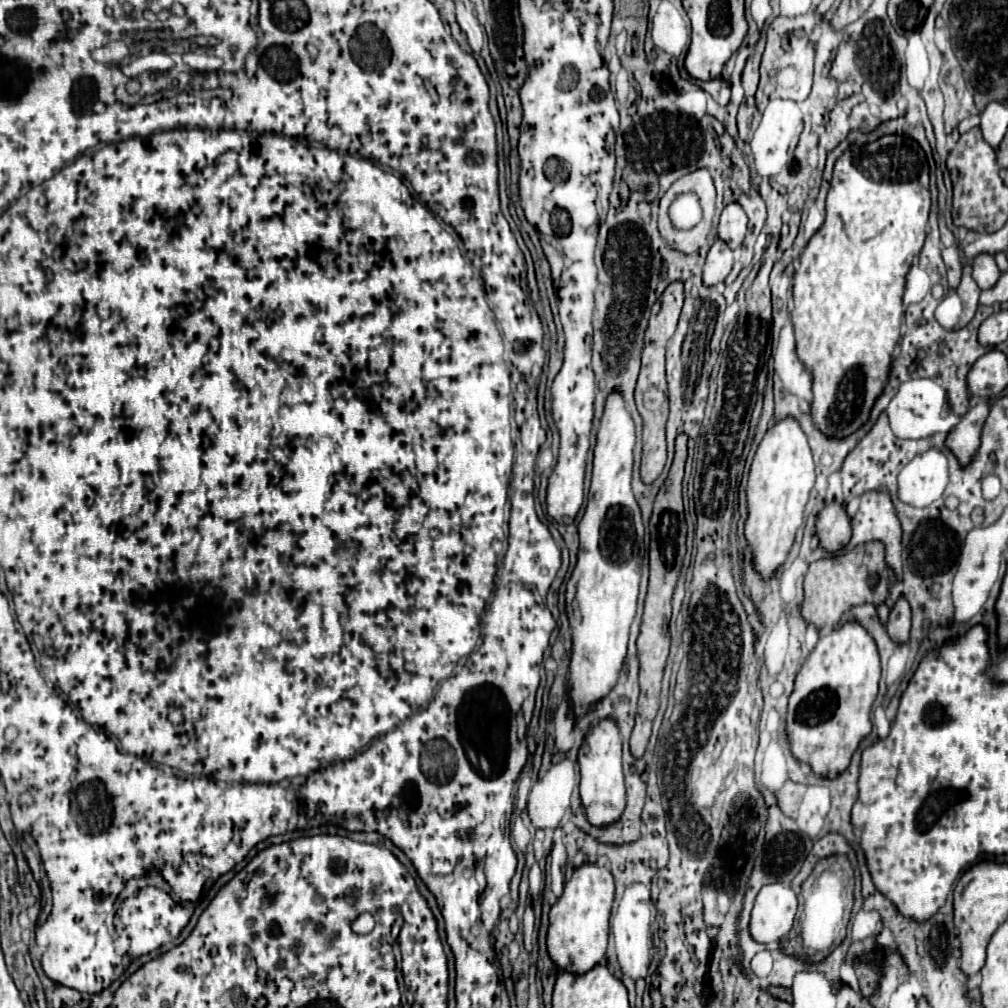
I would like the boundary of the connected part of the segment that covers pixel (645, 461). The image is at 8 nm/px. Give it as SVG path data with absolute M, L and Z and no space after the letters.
M680 280L672 282L664 294L658 298L658 302L652 306L650 314L650 326L646 330L646 346L642 354L642 370L636 386L636 406L638 412L644 420L644 432L642 432L642 442L644 442L644 452L642 452L642 466L640 474L646 484L654 482L664 464L666 464L666 420L668 420L668 384L666 384L666 368L664 368L664 354L666 354L666 342L674 334L678 316L682 310L684 302L684 284Z

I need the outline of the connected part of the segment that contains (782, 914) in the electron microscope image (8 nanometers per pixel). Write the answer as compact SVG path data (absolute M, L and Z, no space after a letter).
M774 882L766 884L754 902L750 934L756 942L768 944L786 936L794 924L798 908L796 892L790 884Z

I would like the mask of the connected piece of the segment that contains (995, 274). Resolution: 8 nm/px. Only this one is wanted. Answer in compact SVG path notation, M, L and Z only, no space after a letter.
M980 254L974 258L972 262L972 278L974 282L980 286L980 290L988 290L988 288L994 288L998 278L1000 278L1000 270L994 262L992 256L988 254Z

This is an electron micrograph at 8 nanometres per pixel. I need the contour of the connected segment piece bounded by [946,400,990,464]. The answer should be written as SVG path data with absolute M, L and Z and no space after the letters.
M980 400L974 408L970 408L962 420L956 424L954 430L950 430L946 438L946 446L958 456L960 464L968 464L974 456L974 452L980 446L980 430L988 418L990 400Z

